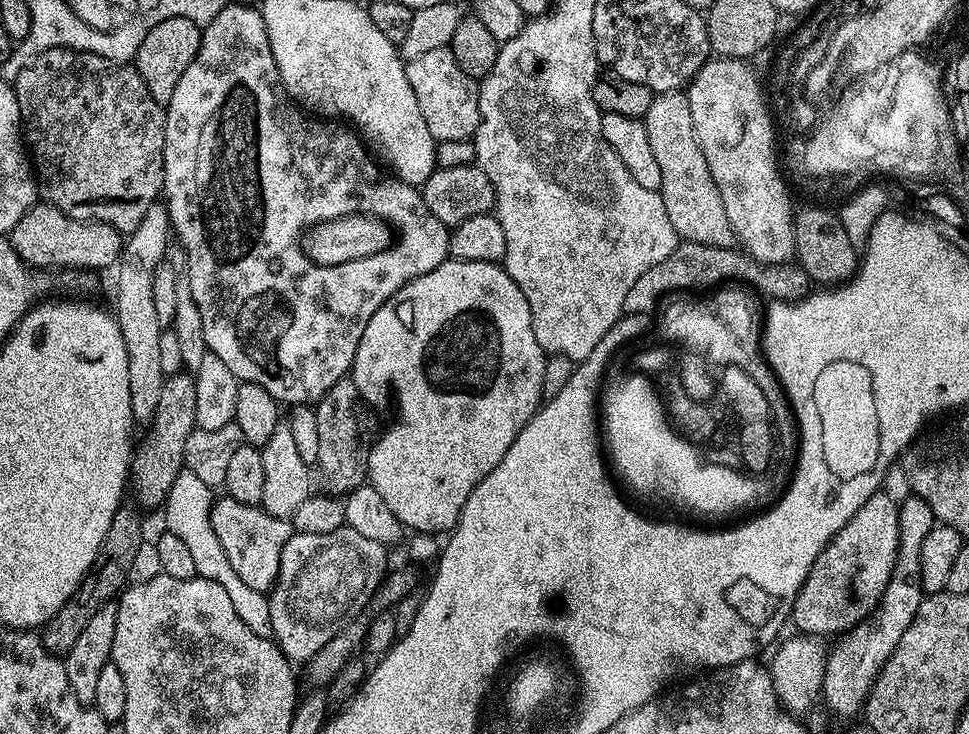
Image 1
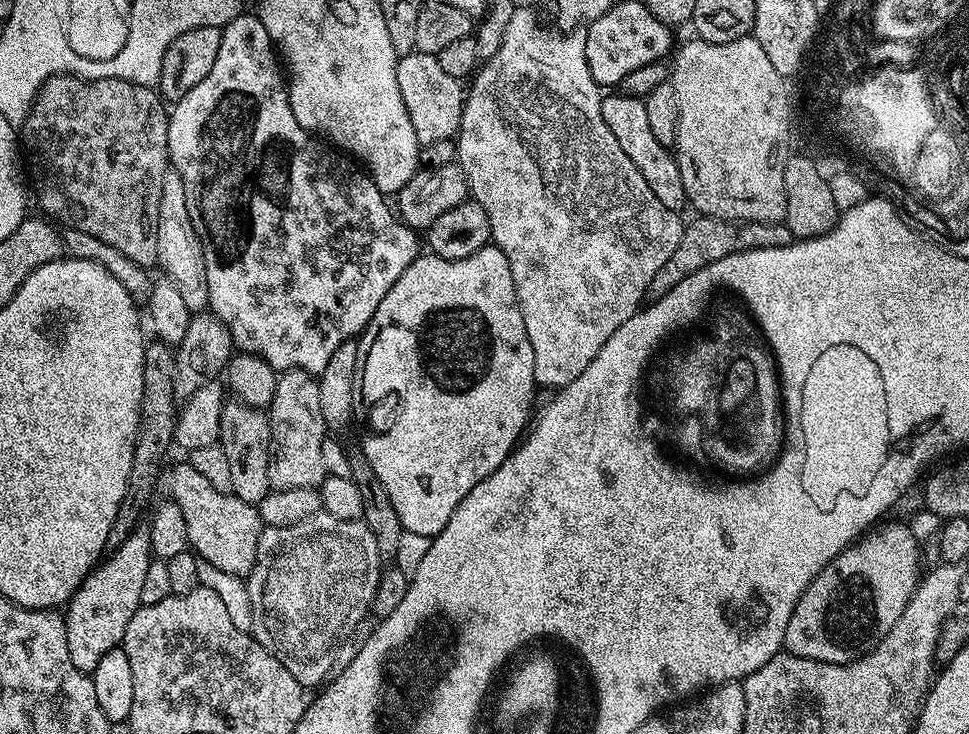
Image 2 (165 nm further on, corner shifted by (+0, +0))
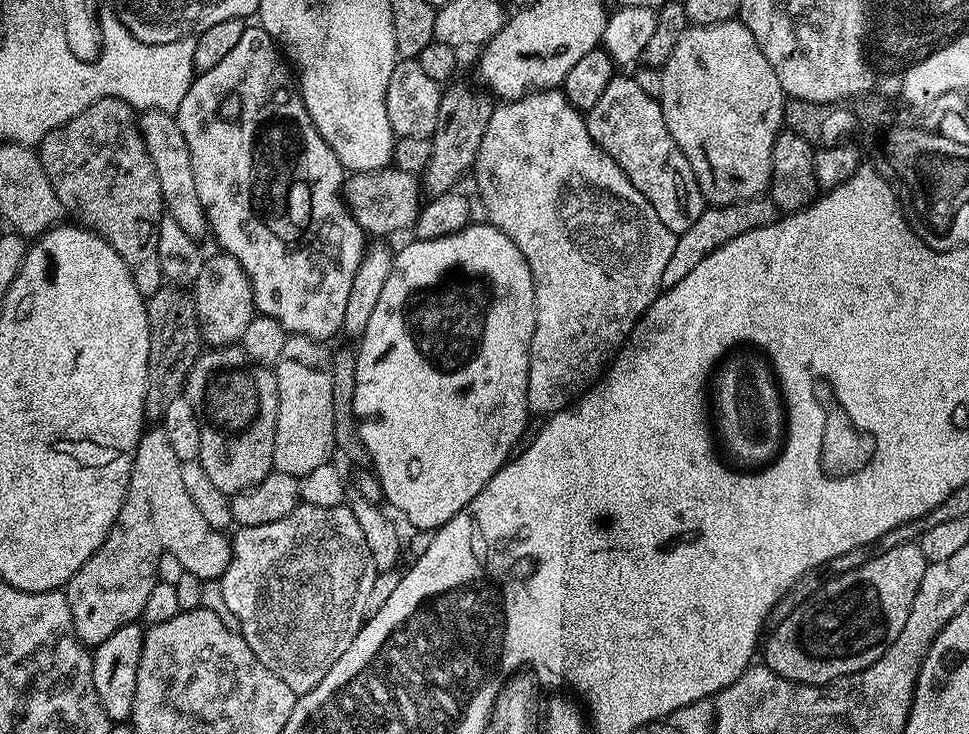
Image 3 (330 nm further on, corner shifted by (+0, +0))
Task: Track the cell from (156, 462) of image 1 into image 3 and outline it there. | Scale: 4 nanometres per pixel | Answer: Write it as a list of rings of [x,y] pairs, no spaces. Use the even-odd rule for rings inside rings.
[[[217,251],[217,256],[208,256],[204,261],[202,270],[198,270],[198,278],[195,284],[191,285],[190,295],[193,304],[196,305],[196,317],[200,327],[200,338],[205,345],[214,348],[235,345],[246,334],[246,326],[250,326],[254,315],[254,305],[252,303],[252,293],[254,289],[248,281],[248,272],[242,270],[242,266],[236,258],[229,252]]]

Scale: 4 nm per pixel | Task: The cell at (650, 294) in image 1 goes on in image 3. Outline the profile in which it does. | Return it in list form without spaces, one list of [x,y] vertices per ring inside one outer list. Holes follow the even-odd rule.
[[[756,196],[752,200],[743,200],[737,204],[717,204],[705,207],[704,213],[690,226],[690,230],[679,233],[674,246],[674,254],[670,254],[670,262],[666,262],[666,271],[662,274],[661,289],[673,288],[699,266],[714,250],[726,246],[726,242],[734,242],[738,234],[746,234],[750,230],[758,230],[762,226],[770,226],[780,219],[782,213],[778,205],[771,198]]]

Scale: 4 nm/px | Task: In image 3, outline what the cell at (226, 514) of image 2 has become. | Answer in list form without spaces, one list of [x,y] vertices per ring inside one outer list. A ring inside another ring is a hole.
[[[152,426],[140,434],[128,489],[114,526],[99,550],[66,585],[74,630],[81,644],[95,646],[106,642],[114,630],[122,630],[122,626],[137,623],[143,617],[146,598],[158,583],[156,567],[164,551],[174,554],[185,572],[207,582],[219,580],[226,566],[230,566],[232,541],[202,518],[198,506],[186,494],[182,461],[170,447],[166,430]]]

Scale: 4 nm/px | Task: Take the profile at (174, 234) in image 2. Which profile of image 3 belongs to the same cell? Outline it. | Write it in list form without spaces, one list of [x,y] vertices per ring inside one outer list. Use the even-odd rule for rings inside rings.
[[[145,111],[139,117],[138,123],[140,125],[140,132],[144,136],[146,150],[156,167],[158,186],[162,190],[162,198],[164,199],[167,215],[172,216],[174,222],[178,222],[178,226],[182,226],[182,230],[186,230],[186,234],[190,234],[195,238],[202,237],[203,232],[206,232],[208,228],[208,218],[204,214],[204,207],[200,205],[200,195],[198,194],[198,186],[194,178],[194,166],[190,158],[190,146],[186,146],[186,138],[178,126],[175,115],[171,112]]]

